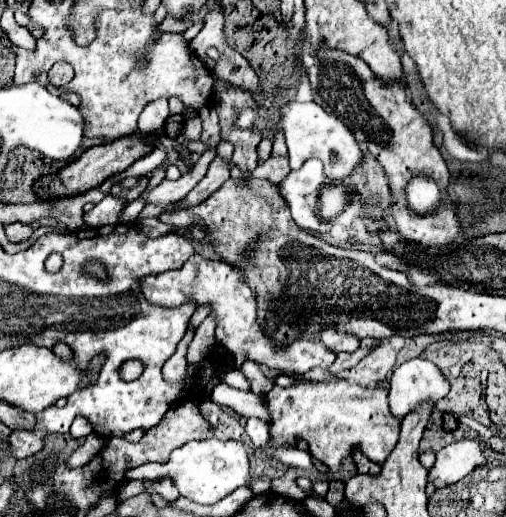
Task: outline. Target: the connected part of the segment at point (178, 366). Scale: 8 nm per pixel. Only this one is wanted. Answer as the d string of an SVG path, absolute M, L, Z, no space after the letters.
M188 330L186 336L182 338L182 342L178 344L176 352L164 362L162 376L164 376L166 382L182 384L186 380L186 376L188 376L188 364L186 364L186 350L188 350L188 346L186 344L192 340L192 336L194 336L194 332Z

